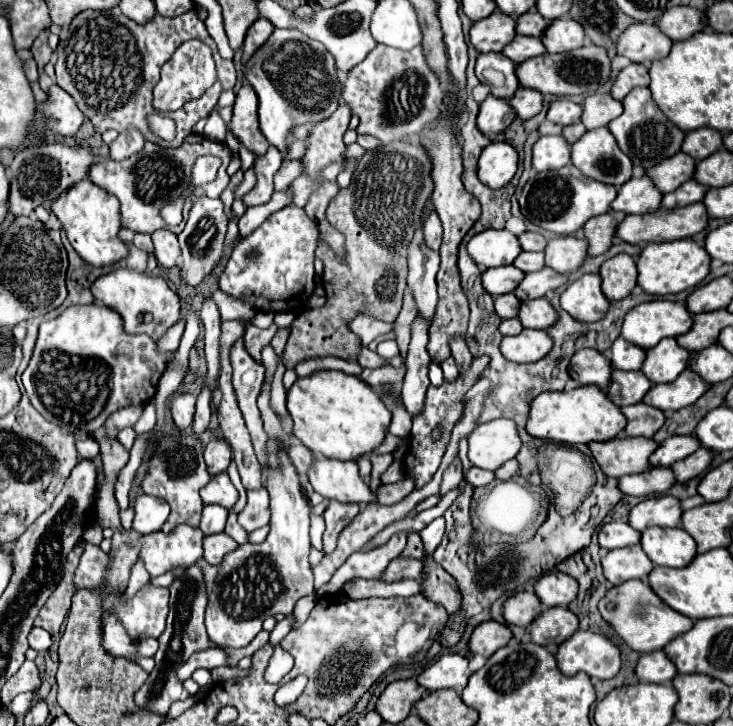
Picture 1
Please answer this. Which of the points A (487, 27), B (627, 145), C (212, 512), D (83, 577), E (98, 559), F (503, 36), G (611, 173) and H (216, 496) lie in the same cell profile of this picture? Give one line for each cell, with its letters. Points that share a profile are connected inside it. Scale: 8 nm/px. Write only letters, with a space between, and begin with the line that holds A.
A F
B
C
D E
G
H

